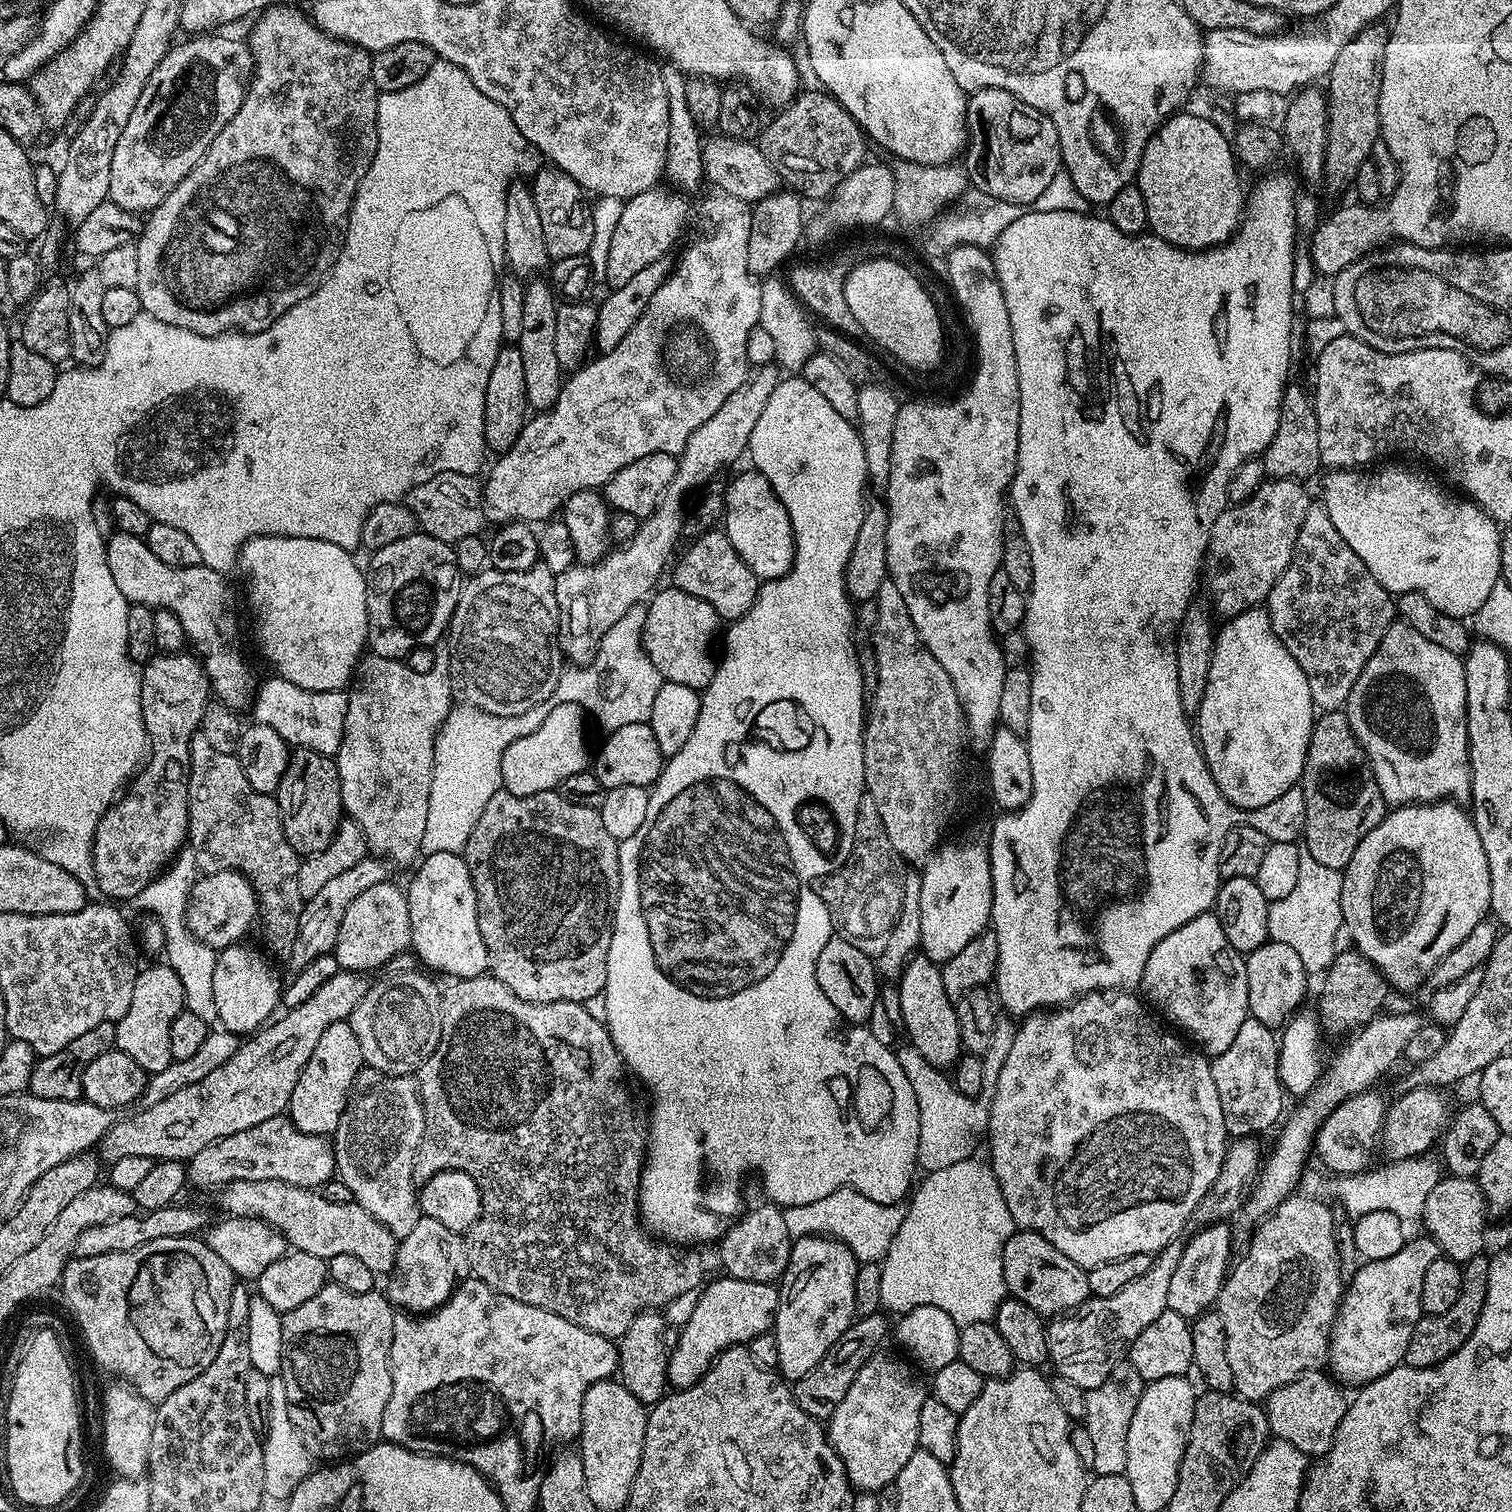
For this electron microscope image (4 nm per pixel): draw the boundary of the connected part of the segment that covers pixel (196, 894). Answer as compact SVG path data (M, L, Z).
M221 870L201 875L188 896L188 909L184 915L184 922L194 934L194 938L198 938L206 946L217 950L223 950L223 948L228 947L228 949L231 949L233 946L241 943L245 939L244 935L251 928L253 931L257 920L258 913L254 890L250 886L248 879L242 873L235 870Z

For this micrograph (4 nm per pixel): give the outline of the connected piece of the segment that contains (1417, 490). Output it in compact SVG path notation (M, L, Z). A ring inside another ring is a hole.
M1384 468L1381 472L1372 471L1376 470L1332 470L1327 473L1328 477L1324 480L1322 503L1326 506L1326 514L1330 514L1330 519L1334 521L1334 527L1338 529L1338 534L1342 534L1342 538L1346 538L1346 546L1350 546L1350 550L1354 550L1354 554L1358 554L1358 558L1362 558L1362 562L1366 562L1366 570L1370 570L1370 574L1374 574L1374 578L1378 578L1378 582L1387 592L1393 594L1421 592L1426 598L1430 598L1430 602L1434 602L1434 606L1438 606L1438 610L1442 610L1442 614L1461 618L1475 617L1482 602L1486 602L1486 598L1490 598L1490 590L1494 590L1494 586L1501 583L1502 580L1500 574L1502 532L1496 521L1486 515L1471 500L1461 498L1459 495L1451 496L1438 481L1431 480L1426 473L1419 472L1416 468Z

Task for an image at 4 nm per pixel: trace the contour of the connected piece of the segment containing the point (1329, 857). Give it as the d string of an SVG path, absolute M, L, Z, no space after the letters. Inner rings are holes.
M1343 711L1325 712L1315 717L1310 734L1310 742L1306 750L1304 773L1300 776L1298 787L1305 796L1306 820L1302 837L1302 848L1322 866L1330 866L1330 870L1343 873L1344 867L1354 858L1354 850L1358 850L1358 842L1378 826L1386 815L1386 805L1382 798L1382 790L1378 790L1378 782L1372 773L1367 754L1362 750L1354 730L1350 730L1350 722Z

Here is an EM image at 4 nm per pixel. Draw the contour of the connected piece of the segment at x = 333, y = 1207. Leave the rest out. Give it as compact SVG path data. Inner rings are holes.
M281 1180L234 1182L219 1189L221 1213L229 1216L253 1216L274 1226L295 1251L314 1254L323 1260L334 1254L351 1254L377 1274L391 1273L396 1261L398 1237L390 1234L378 1218L370 1218L354 1202L328 1202L319 1191L299 1188Z

